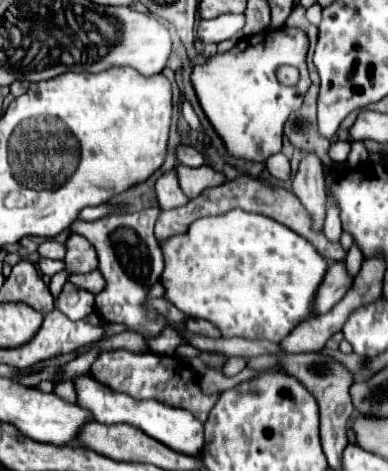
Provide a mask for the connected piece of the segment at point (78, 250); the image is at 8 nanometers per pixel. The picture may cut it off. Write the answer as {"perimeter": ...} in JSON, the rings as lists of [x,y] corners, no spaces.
{"perimeter":[[[72,233],[66,241],[64,269],[56,273],[50,281],[52,297],[56,299],[60,295],[60,289],[64,287],[64,281],[68,279],[70,273],[92,273],[96,267],[98,267],[98,257],[92,243],[86,237]]]}

